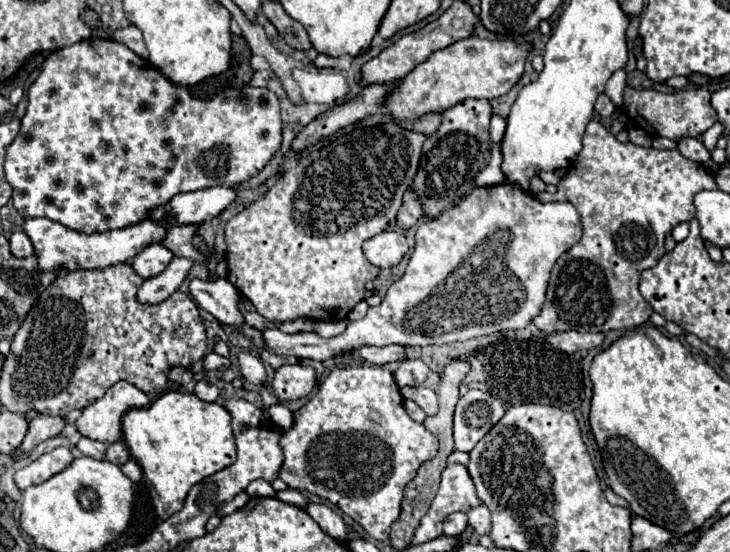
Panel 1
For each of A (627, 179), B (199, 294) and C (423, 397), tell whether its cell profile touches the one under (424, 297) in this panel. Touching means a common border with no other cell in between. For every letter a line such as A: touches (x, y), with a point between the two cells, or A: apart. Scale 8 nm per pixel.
A: touches (563, 252)
B: touches (261, 338)
C: apart

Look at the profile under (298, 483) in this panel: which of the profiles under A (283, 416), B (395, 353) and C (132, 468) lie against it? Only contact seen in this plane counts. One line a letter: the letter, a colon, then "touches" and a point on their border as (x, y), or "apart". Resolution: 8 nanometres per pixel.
A: touches (291, 424)
B: touches (372, 364)
C: apart

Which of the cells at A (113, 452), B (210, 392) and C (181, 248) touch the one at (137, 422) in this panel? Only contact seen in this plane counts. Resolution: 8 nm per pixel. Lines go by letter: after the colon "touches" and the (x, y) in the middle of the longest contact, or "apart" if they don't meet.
A: touches (127, 447)
B: touches (203, 400)
C: apart

